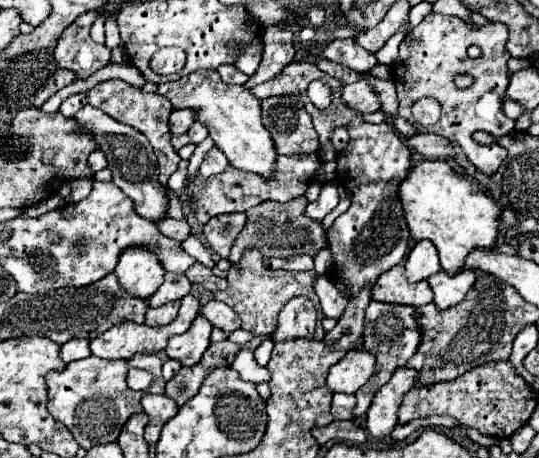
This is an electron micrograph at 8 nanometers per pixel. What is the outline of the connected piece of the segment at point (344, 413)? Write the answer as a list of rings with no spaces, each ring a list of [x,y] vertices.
[[[335,393],[331,413],[335,419],[353,419],[353,407],[355,407],[355,395]]]

